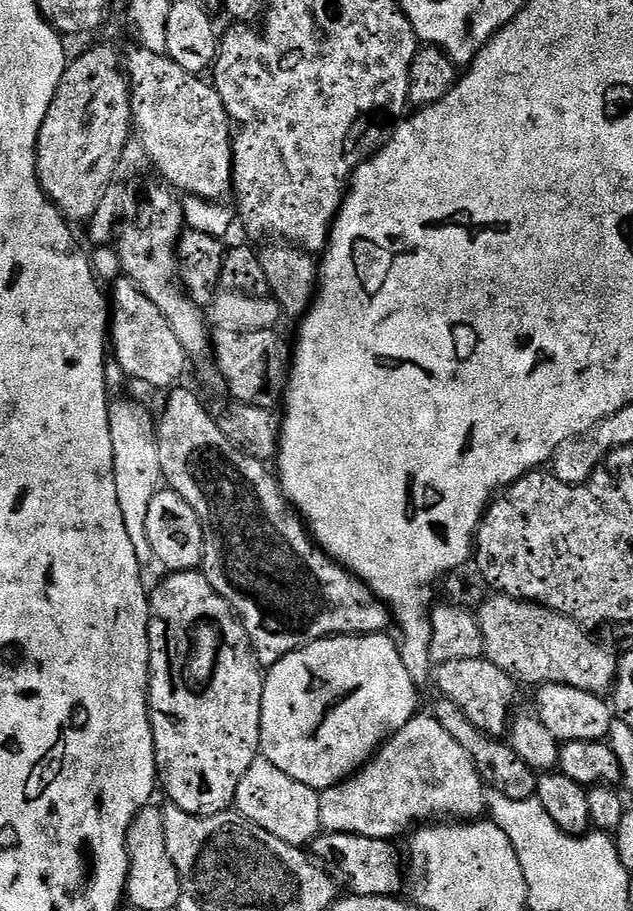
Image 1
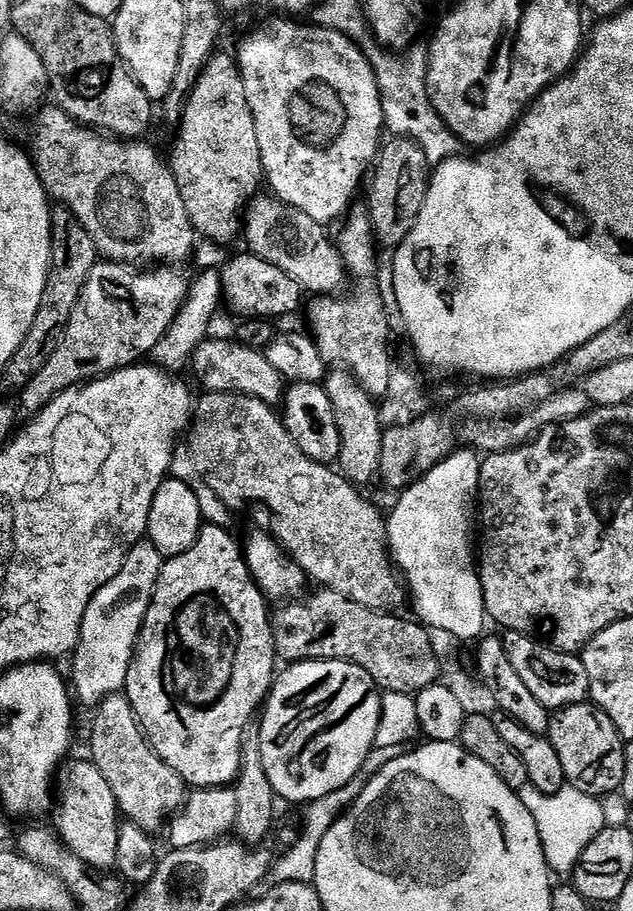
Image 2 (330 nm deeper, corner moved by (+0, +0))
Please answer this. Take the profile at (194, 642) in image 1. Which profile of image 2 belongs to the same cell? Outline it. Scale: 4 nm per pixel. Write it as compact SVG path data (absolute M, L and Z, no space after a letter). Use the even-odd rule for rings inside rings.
M203 525L200 537L186 550L186 554L169 556L165 559L164 569L160 571L160 580L156 583L156 593L152 599L150 610L146 614L144 629L140 631L140 640L136 643L136 653L130 666L126 695L130 706L134 706L134 714L144 728L144 735L152 743L152 749L164 759L183 778L185 785L198 788L227 788L235 785L240 773L240 755L242 754L242 738L244 732L253 723L252 715L261 711L268 699L278 672L278 659L273 640L273 621L270 619L269 601L260 587L257 586L248 564L244 561L244 549L241 541L236 541L233 533L216 525Z

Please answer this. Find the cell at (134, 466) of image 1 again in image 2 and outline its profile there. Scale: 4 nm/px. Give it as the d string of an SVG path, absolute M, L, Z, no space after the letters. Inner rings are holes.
M145 538L138 541L130 554L126 554L122 570L118 570L118 574L114 574L114 578L110 578L106 586L99 588L94 598L90 598L90 606L86 606L86 614L82 620L80 641L70 657L70 684L74 689L75 699L79 703L81 700L89 710L99 708L102 702L106 702L106 698L125 691L136 653L136 643L140 640L140 631L144 629L146 614L152 605L165 559L151 540Z

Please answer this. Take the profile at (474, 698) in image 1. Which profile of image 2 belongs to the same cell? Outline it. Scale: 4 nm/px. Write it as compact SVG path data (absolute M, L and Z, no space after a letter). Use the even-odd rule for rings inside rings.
M316 590L310 598L302 596L279 605L273 613L273 640L277 659L283 663L300 663L302 661L346 661L354 666L362 666L366 674L376 683L381 693L397 692L415 697L416 693L426 690L437 683L440 674L441 657L434 654L430 644L428 628L415 619L403 620L388 610L367 608L353 602L336 591Z

